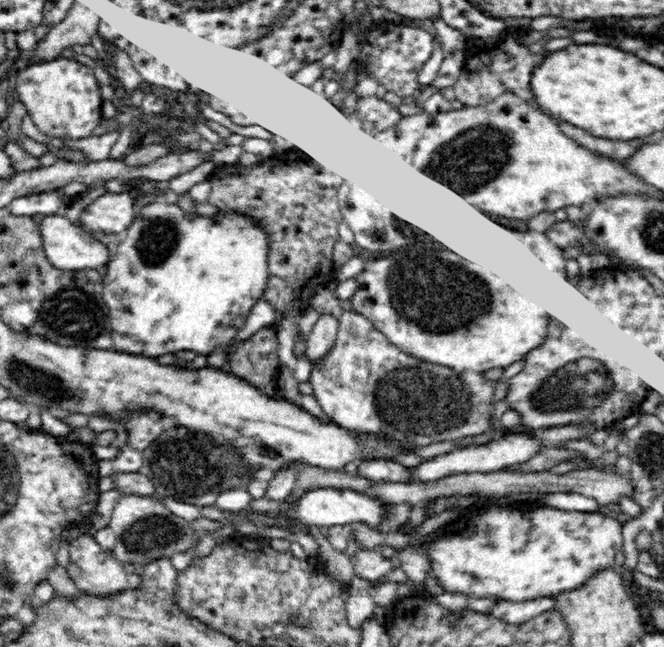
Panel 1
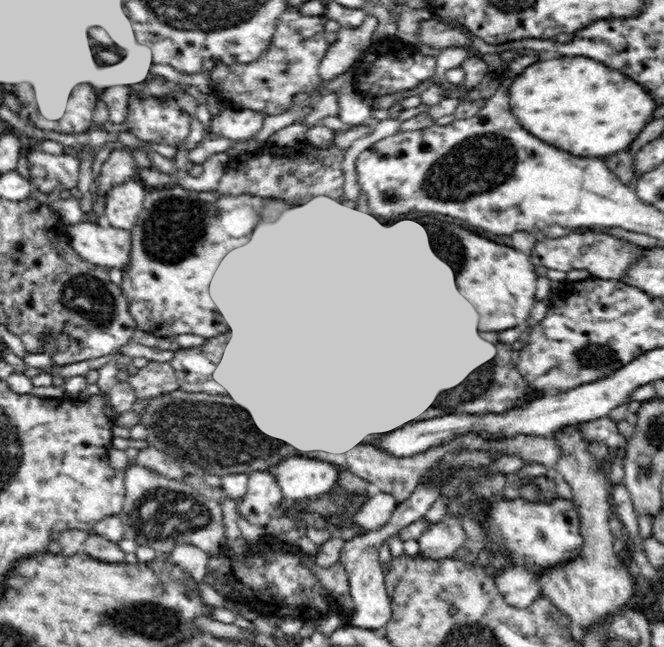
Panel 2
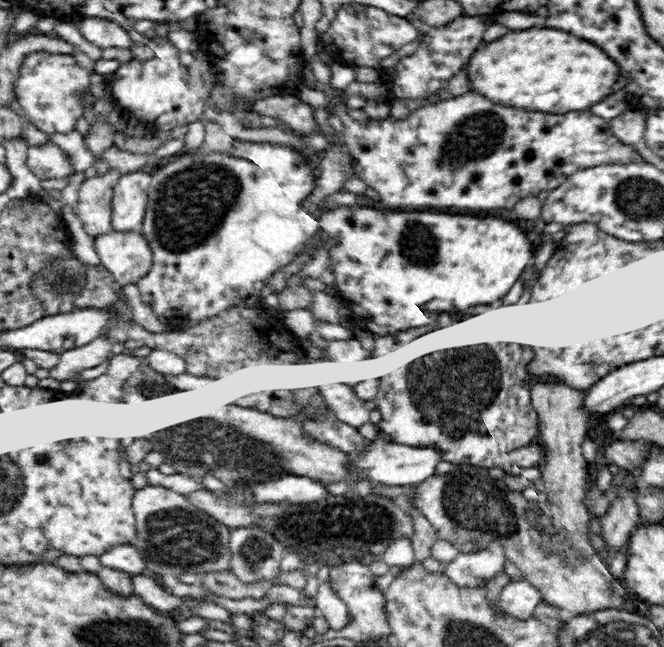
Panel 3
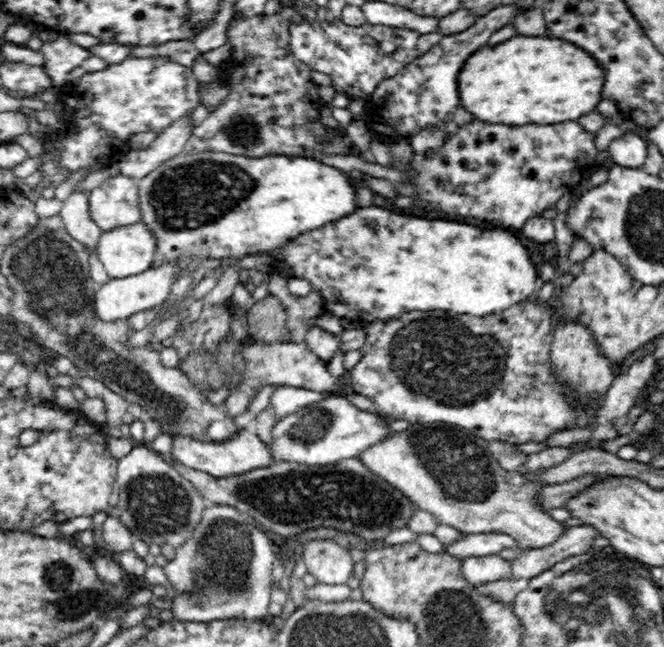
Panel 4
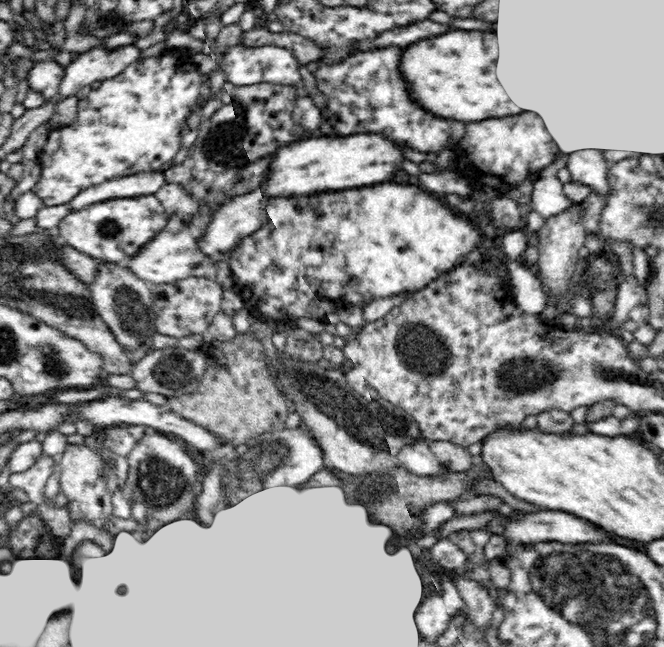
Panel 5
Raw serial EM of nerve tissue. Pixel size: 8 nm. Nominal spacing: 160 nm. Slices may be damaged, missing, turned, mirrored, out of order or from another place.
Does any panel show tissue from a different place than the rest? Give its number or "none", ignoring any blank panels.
none

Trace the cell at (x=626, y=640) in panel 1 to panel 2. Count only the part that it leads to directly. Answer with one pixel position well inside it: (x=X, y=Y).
(x=600, y=583)

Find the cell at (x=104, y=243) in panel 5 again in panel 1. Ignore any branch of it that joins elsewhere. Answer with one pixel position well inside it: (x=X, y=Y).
(x=113, y=213)

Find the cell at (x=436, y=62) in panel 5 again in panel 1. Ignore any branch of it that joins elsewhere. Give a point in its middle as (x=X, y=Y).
(x=606, y=92)

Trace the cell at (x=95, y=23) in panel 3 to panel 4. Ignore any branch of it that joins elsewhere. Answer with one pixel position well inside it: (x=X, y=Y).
(x=62, y=57)

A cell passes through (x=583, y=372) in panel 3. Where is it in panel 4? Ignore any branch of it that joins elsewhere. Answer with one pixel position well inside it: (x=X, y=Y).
(x=625, y=319)

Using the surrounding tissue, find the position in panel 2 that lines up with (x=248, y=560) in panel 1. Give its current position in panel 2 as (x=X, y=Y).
(x=258, y=546)

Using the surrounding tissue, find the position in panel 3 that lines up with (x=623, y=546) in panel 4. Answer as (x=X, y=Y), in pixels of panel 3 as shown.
(x=620, y=569)

